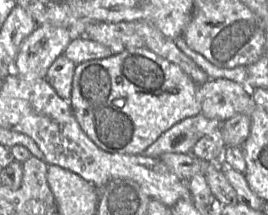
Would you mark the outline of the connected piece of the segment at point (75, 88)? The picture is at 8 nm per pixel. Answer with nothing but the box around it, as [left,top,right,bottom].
[69,47,201,155]

